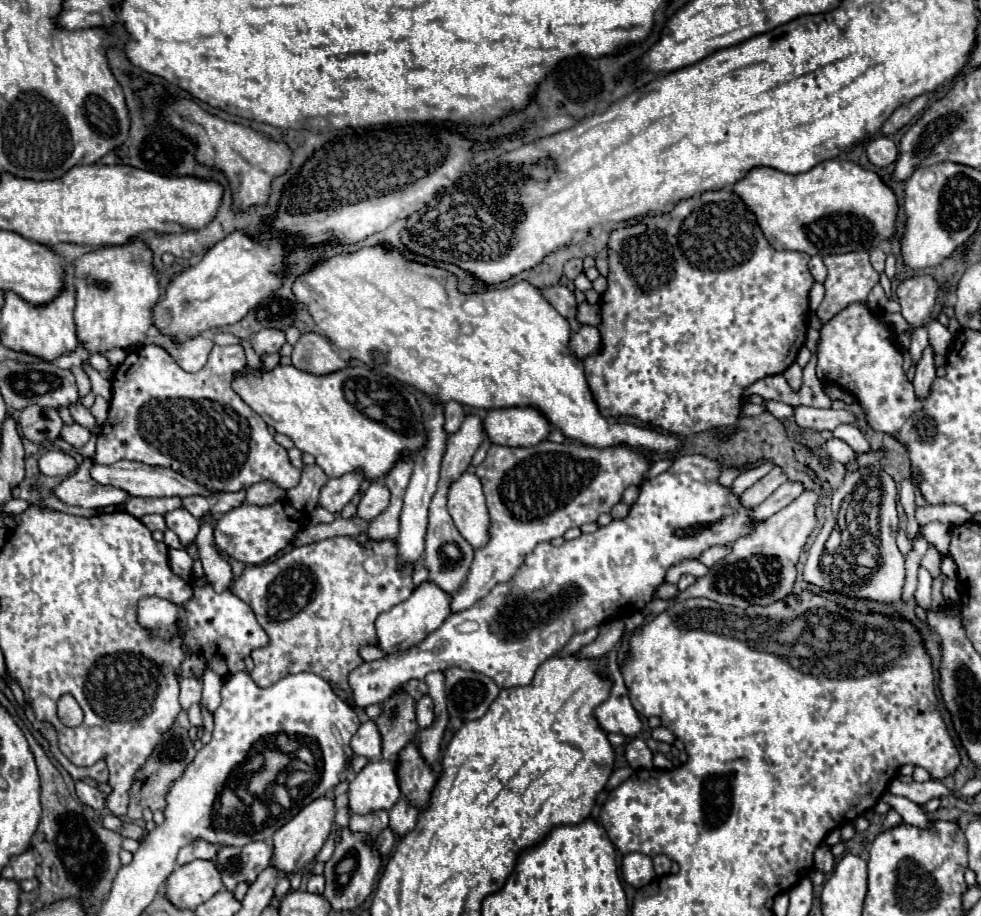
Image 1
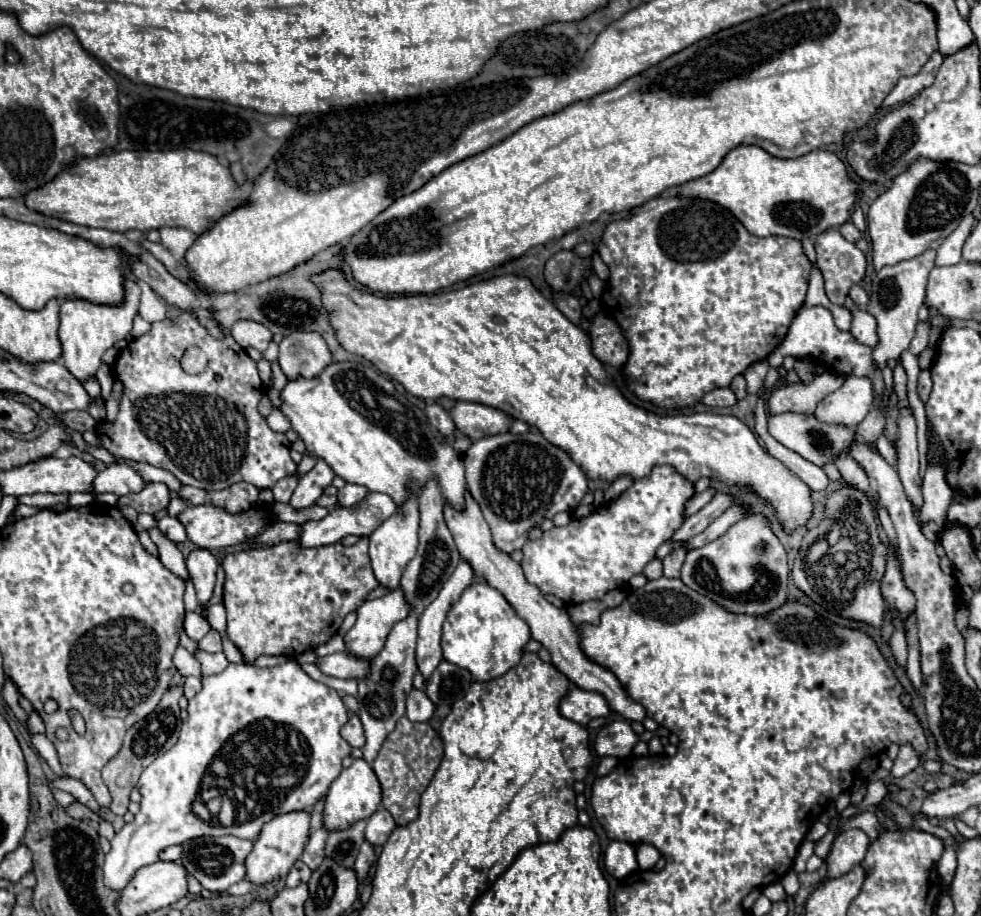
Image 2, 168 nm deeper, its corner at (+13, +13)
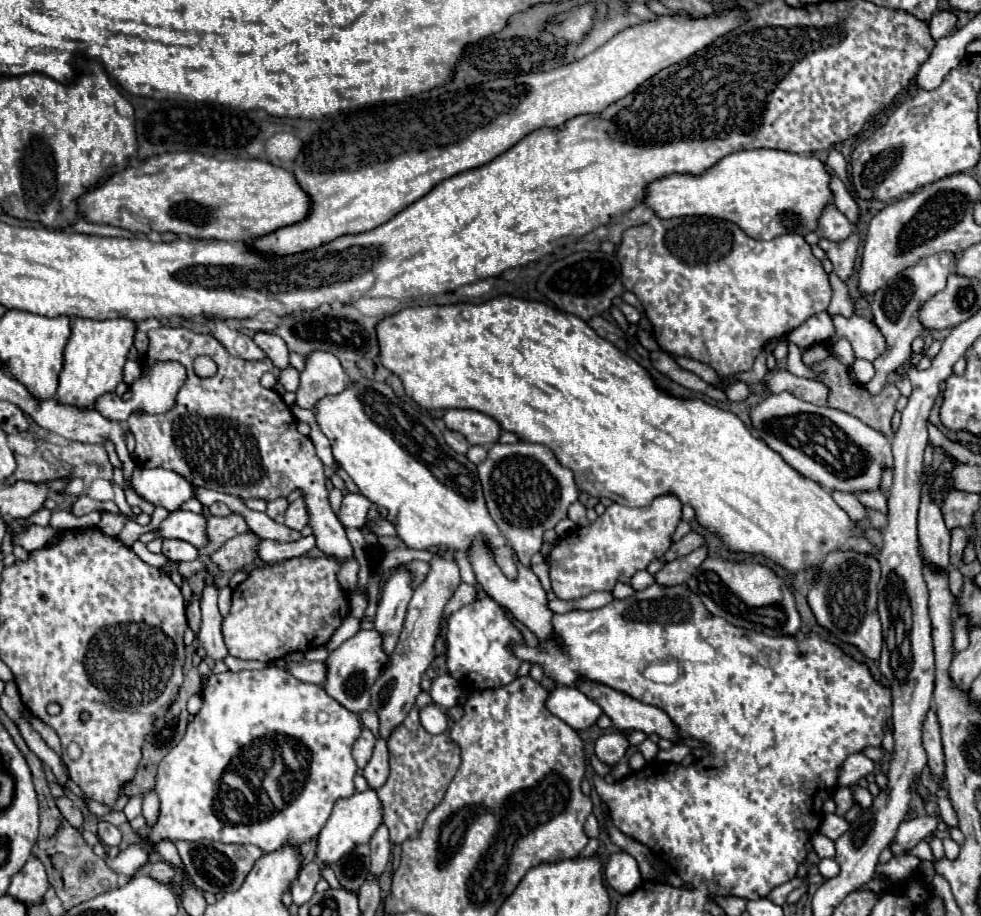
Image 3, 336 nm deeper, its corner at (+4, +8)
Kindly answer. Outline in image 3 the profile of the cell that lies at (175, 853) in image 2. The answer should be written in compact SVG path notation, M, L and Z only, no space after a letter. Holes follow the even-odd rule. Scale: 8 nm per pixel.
M156 862L156 864L150 864L146 874L148 874L148 876L152 876L154 880L162 882L162 884L166 884L166 882L170 882L170 880L174 878L174 870L172 870L172 866L170 866L170 864L166 864L166 862Z

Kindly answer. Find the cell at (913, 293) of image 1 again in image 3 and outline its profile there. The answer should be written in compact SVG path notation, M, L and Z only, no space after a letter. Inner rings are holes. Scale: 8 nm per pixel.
M938 252L938 254L926 256L918 264L906 268L904 272L900 272L892 280L888 280L888 284L874 294L874 298L872 298L872 312L874 312L874 318L876 318L876 326L880 328L880 332L886 338L888 348L886 348L886 352L880 358L874 360L876 376L870 380L870 384L866 384L866 388L872 394L878 394L882 390L882 386L886 384L886 376L890 372L894 372L902 362L906 362L910 358L910 354L912 354L912 350L910 350L912 340L918 338L924 332L922 324L918 322L920 308L936 292L946 288L946 278L954 272L954 266L956 266L956 256L952 252Z

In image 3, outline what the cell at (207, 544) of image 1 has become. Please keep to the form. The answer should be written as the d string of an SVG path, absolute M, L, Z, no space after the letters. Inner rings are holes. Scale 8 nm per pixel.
M208 580L204 594L202 594L202 626L198 632L198 642L204 646L206 654L212 660L224 660L228 656L224 638L222 638L222 616L218 612L218 588L212 584L212 580Z

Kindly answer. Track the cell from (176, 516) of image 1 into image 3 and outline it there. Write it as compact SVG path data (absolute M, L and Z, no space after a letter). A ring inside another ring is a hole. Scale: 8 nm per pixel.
M164 540L162 542L162 554L168 558L168 560L196 560L198 558L198 550L184 542L184 540Z

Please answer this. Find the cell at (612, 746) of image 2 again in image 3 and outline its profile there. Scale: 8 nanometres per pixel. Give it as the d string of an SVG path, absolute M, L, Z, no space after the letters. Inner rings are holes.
M614 732L614 734L604 734L604 736L600 736L600 738L596 740L594 752L596 752L596 756L598 756L600 762L612 766L612 764L616 764L616 762L624 756L626 748L628 748L626 736L624 736L622 732Z

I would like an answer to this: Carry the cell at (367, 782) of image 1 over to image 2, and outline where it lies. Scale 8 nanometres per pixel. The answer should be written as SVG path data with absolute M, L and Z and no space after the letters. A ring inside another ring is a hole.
M355 759L347 769L341 771L341 775L331 783L327 797L325 797L325 827L329 831L335 829L347 829L349 825L353 825L359 819L367 819L371 813L375 813L381 805L381 787L379 787L379 779L375 775L375 771L371 769L371 765L365 759Z

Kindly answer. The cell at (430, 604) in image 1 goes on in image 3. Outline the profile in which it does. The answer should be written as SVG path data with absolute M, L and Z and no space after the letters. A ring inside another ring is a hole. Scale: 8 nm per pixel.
M360 630L356 636L346 640L342 646L330 652L324 660L326 664L326 680L322 688L332 696L338 704L348 708L350 712L364 712L370 706L370 686L376 682L376 676L388 664L386 654L382 652L382 636L376 630Z

